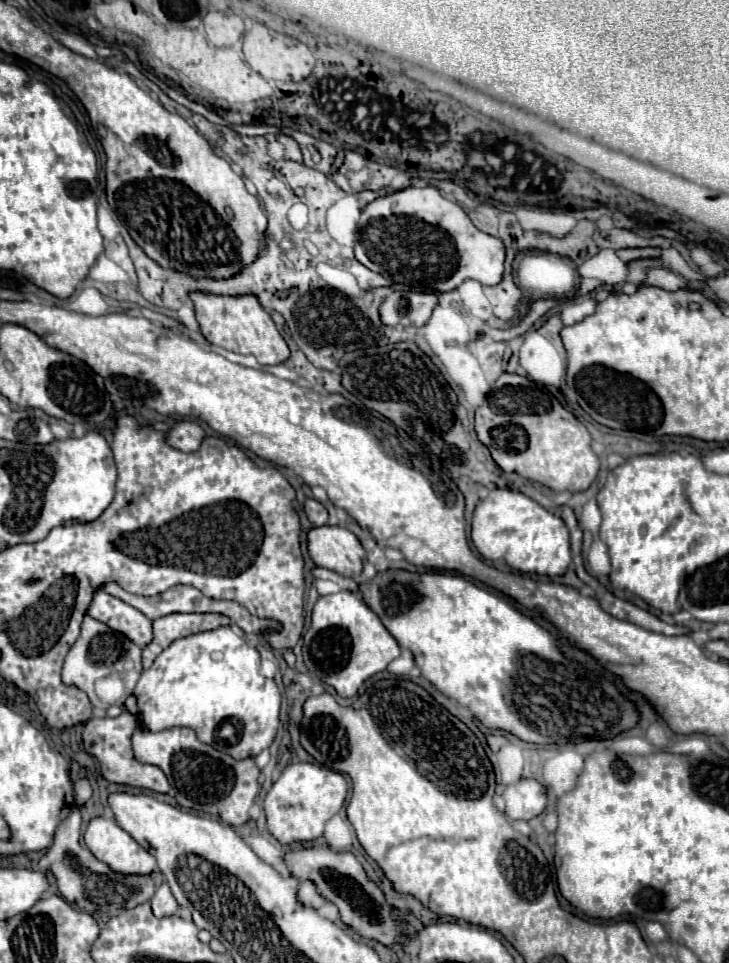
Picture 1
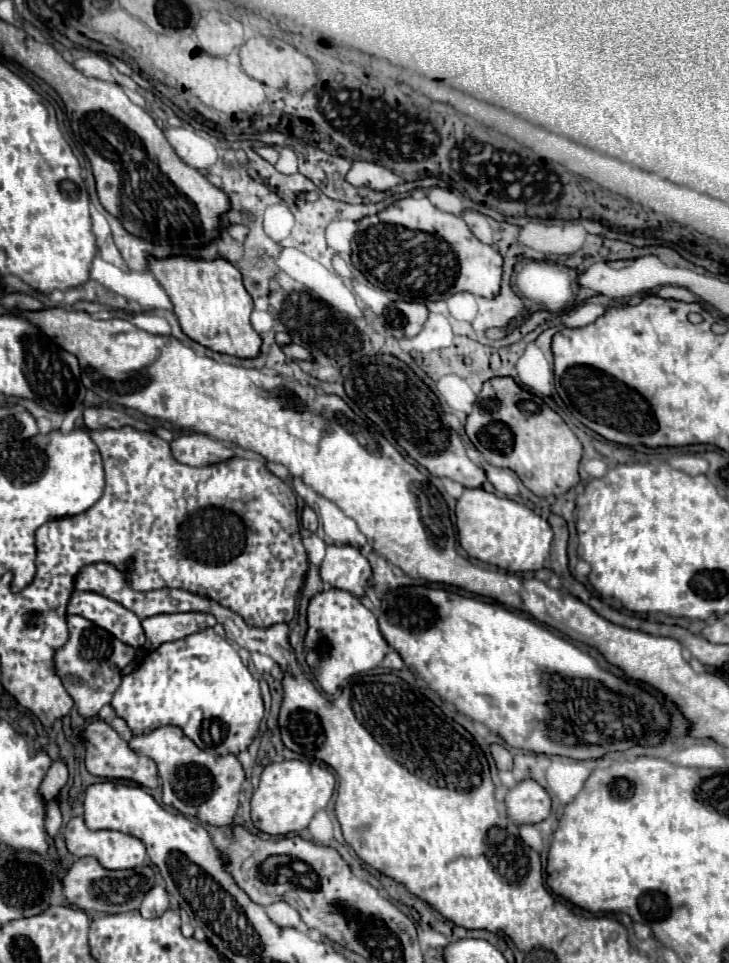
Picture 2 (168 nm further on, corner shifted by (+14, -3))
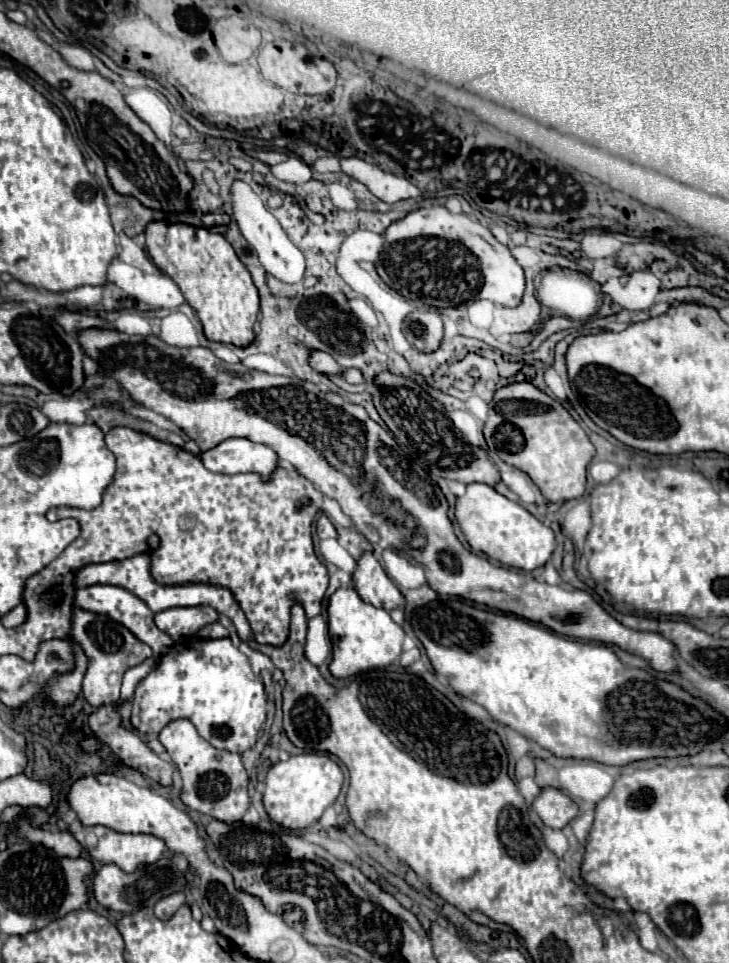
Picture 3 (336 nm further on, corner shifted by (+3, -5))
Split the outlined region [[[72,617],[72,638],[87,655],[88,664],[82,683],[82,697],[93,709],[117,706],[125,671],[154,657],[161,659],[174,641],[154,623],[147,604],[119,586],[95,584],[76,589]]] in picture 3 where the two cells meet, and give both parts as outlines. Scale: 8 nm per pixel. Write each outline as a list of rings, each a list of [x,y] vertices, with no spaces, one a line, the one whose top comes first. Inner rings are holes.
[[[95,584],[95,586],[87,586],[87,588],[76,589],[75,605],[74,607],[81,608],[82,610],[88,610],[94,614],[102,614],[102,616],[109,616],[111,620],[123,624],[135,638],[147,644],[151,648],[153,655],[156,660],[161,659],[171,646],[174,641],[165,635],[165,632],[161,632],[154,623],[154,613],[147,604],[142,600],[139,600],[137,596],[131,594],[119,586],[111,586],[109,584]]]
[[[76,607],[72,617],[72,638],[80,644],[87,655],[88,664],[82,683],[82,697],[93,709],[117,706],[125,671],[152,658],[153,652],[147,644],[138,640],[119,622],[109,616],[94,614]]]

